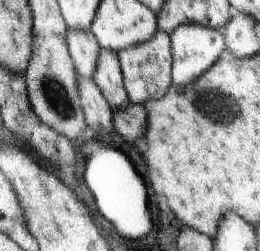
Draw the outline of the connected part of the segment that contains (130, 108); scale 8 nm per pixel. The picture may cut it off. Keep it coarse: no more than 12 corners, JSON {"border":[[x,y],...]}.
{"border":[[128,102],[112,109],[114,131],[128,141],[144,135],[148,111]]}

